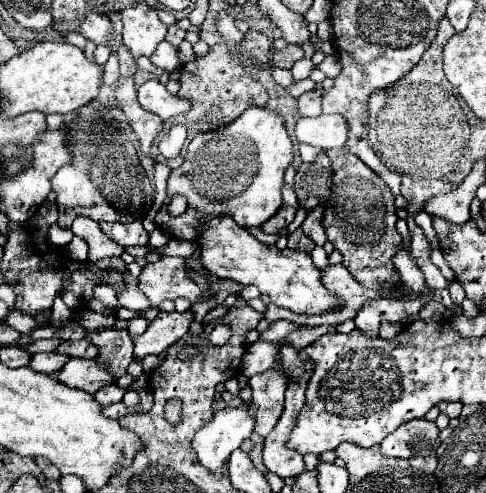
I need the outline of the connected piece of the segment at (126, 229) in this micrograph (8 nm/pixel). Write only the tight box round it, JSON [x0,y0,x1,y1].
[100,221,148,245]

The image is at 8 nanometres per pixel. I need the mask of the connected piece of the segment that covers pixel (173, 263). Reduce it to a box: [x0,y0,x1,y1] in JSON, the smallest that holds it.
[138,257,206,307]

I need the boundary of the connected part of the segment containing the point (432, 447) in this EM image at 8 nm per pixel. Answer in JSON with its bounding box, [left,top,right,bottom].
[380,421,440,459]

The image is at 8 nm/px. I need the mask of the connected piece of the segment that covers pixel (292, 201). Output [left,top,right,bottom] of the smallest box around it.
[262,183,300,233]

